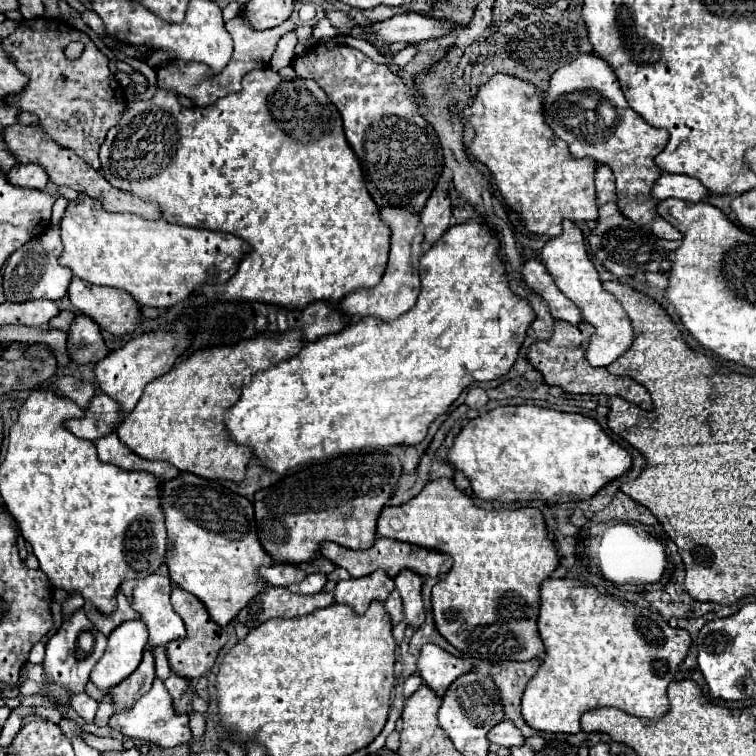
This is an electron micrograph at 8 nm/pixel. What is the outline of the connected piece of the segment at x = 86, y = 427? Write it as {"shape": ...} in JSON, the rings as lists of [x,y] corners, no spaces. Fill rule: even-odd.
{"shape":[[[99,394],[91,400],[91,408],[85,410],[85,418],[69,420],[65,426],[83,440],[95,442],[101,436],[111,434],[123,420],[121,408],[107,394]]]}

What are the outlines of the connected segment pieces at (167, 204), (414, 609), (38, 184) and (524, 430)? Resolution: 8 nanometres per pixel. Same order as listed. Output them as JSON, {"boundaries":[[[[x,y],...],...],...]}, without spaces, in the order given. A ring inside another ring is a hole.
{"boundaries":[[[[271,68],[253,70],[243,78],[241,92],[219,98],[215,104],[205,106],[205,108],[199,108],[199,106],[187,108],[187,106],[179,104],[179,98],[175,92],[167,92],[167,90],[159,88],[151,100],[127,104],[127,110],[125,110],[123,118],[119,120],[119,124],[107,132],[107,138],[99,150],[99,160],[101,160],[101,174],[105,178],[109,178],[109,182],[113,186],[117,186],[125,192],[131,192],[131,194],[137,194],[143,200],[157,202],[161,206],[163,218],[167,222],[191,226],[191,228],[215,230],[215,232],[229,232],[229,234],[243,238],[251,246],[251,252],[241,260],[237,274],[227,284],[197,288],[199,294],[205,294],[209,298],[231,300],[231,302],[251,300],[251,302],[279,304],[285,308],[305,308],[307,304],[317,302],[317,300],[339,302],[343,296],[351,294],[357,288],[373,288],[385,272],[389,244],[391,244],[391,230],[389,230],[389,226],[385,226],[385,222],[381,222],[379,206],[369,198],[369,192],[365,190],[365,182],[363,182],[365,178],[361,172],[361,164],[343,134],[343,122],[341,122],[339,110],[313,80],[301,80],[301,78],[287,80]]],[[[401,570],[395,576],[395,586],[403,598],[405,606],[405,624],[419,628],[421,622],[425,622],[425,610],[423,610],[423,598],[421,598],[421,588],[423,588],[425,578],[419,576],[413,570]]],[[[15,164],[9,174],[7,174],[9,182],[15,186],[23,186],[23,188],[39,188],[43,190],[49,182],[49,176],[45,174],[45,170],[37,164]]],[[[533,404],[499,406],[465,424],[449,452],[449,462],[471,480],[477,498],[497,502],[545,500],[545,502],[577,502],[593,498],[611,480],[631,470],[631,454],[613,442],[597,420],[583,414],[567,414]]]]}

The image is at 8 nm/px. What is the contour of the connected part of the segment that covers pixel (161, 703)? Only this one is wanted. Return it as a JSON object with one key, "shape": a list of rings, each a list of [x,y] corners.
{"shape":[[[159,678],[153,682],[153,688],[133,704],[133,708],[113,714],[109,726],[113,730],[125,734],[131,740],[153,742],[161,748],[173,748],[177,744],[187,744],[191,740],[189,716],[187,714],[177,714],[173,710],[173,700],[169,698],[169,692],[165,690],[165,684]]]}

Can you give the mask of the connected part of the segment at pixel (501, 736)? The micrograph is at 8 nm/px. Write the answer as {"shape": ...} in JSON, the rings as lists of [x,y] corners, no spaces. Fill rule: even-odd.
{"shape":[[[503,720],[489,730],[489,742],[495,742],[495,744],[507,746],[507,748],[515,748],[515,746],[525,744],[525,738],[523,738],[521,730],[517,730],[517,726],[513,726],[513,722]]]}

